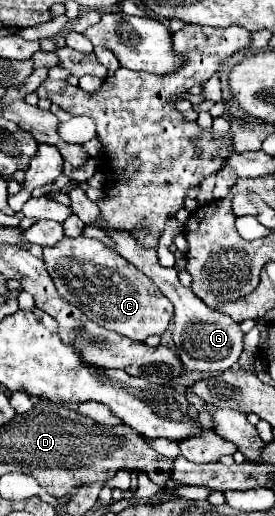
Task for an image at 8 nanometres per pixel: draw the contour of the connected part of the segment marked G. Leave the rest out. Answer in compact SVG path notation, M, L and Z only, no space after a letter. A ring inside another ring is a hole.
M73 189L69 193L71 197L71 209L73 213L85 223L85 225L93 225L99 227L101 231L105 231L109 235L109 239L115 243L115 251L127 259L131 265L135 265L139 271L143 271L149 279L153 279L153 283L161 289L161 293L173 303L175 307L175 315L173 315L173 345L179 353L181 363L191 369L191 371L213 371L213 373L221 373L231 369L241 353L245 351L245 343L243 337L245 333L239 329L239 323L233 321L229 315L223 315L211 307L207 307L201 299L197 299L197 295L189 289L183 287L177 279L177 269L167 269L159 265L159 257L155 249L147 249L141 247L137 243L135 237L131 237L129 231L125 229L113 229L105 223L99 223L99 207L87 199L87 195L83 193L83 189Z

